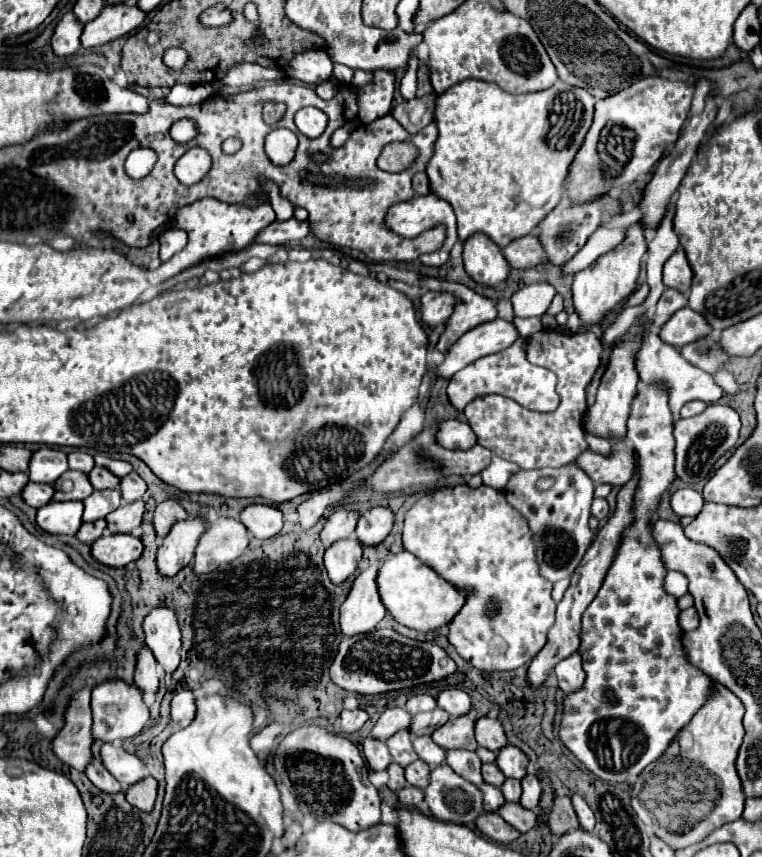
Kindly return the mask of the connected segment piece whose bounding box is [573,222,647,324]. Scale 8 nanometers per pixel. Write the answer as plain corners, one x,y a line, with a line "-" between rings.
639,222
627,226
625,240
611,252
599,256
589,268
579,270
573,278
573,304
583,324
601,324
605,314
621,304
635,288
641,256
647,252
647,238

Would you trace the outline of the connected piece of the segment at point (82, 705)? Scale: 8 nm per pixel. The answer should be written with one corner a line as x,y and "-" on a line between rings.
79,690
65,710
65,728
53,738
53,754
67,766
85,772
91,764
91,690

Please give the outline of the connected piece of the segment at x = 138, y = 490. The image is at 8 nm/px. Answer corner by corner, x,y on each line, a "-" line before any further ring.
131,472
125,478
121,478
119,488
121,488
121,494
123,494
123,502
135,502
135,500
143,498
143,494
147,490
145,482
141,480
141,476
137,472

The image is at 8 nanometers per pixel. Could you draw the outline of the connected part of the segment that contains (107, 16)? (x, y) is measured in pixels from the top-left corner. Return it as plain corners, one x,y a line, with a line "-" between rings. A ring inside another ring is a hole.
133,2
107,4
95,20
85,24
81,34
81,46
93,48
93,46
107,44
115,38
121,38
133,32
135,28
139,28
145,16
147,14

